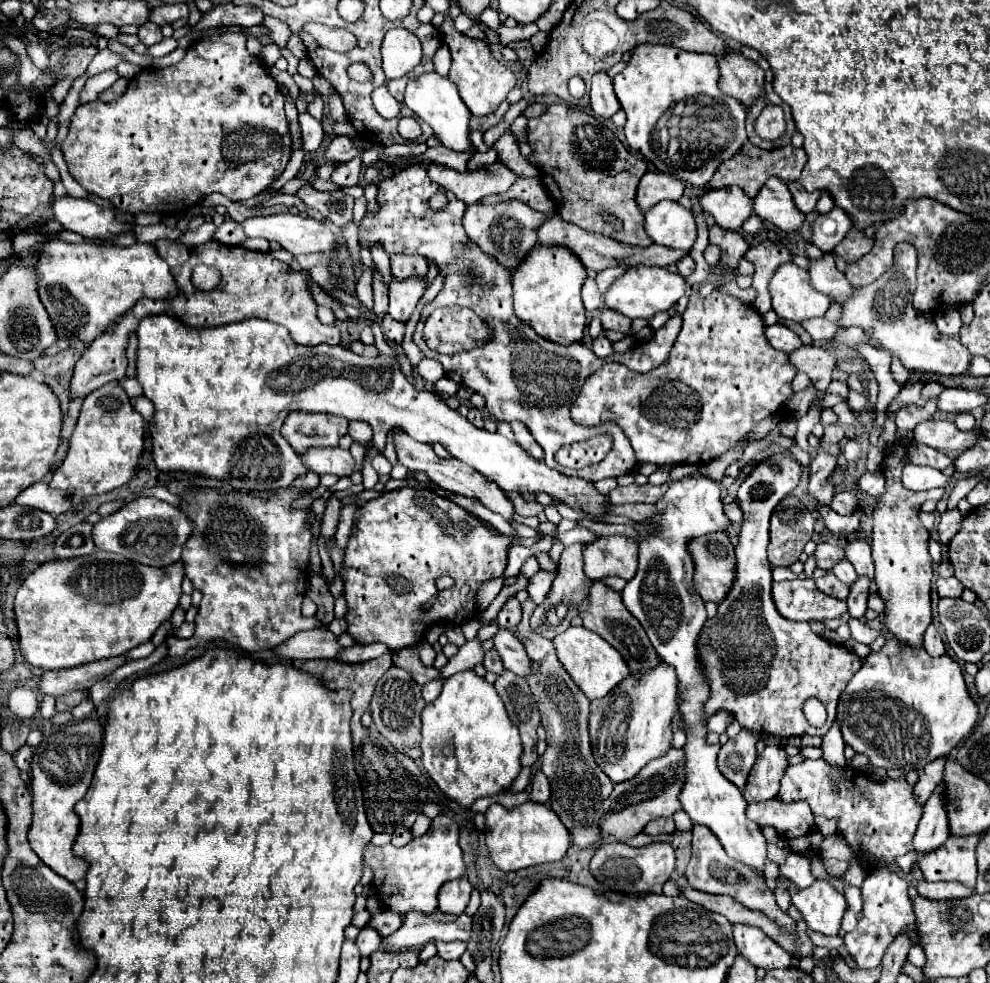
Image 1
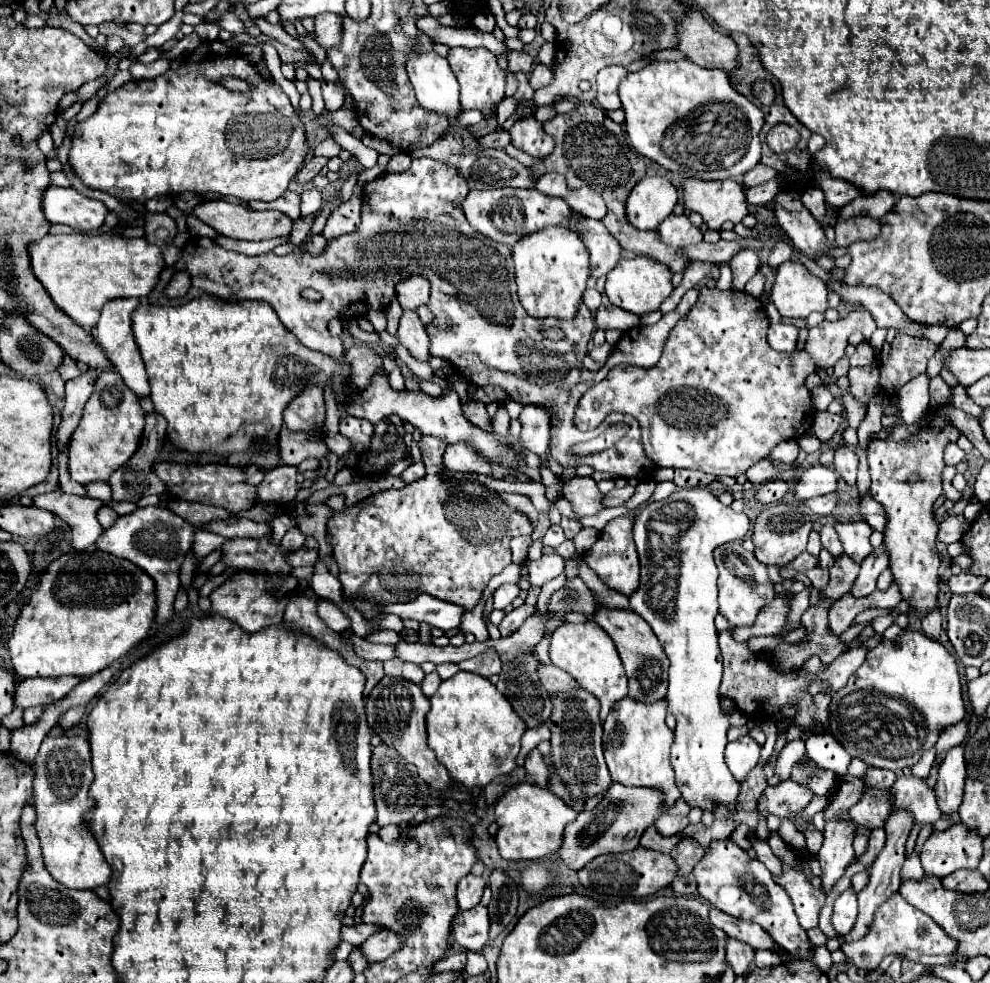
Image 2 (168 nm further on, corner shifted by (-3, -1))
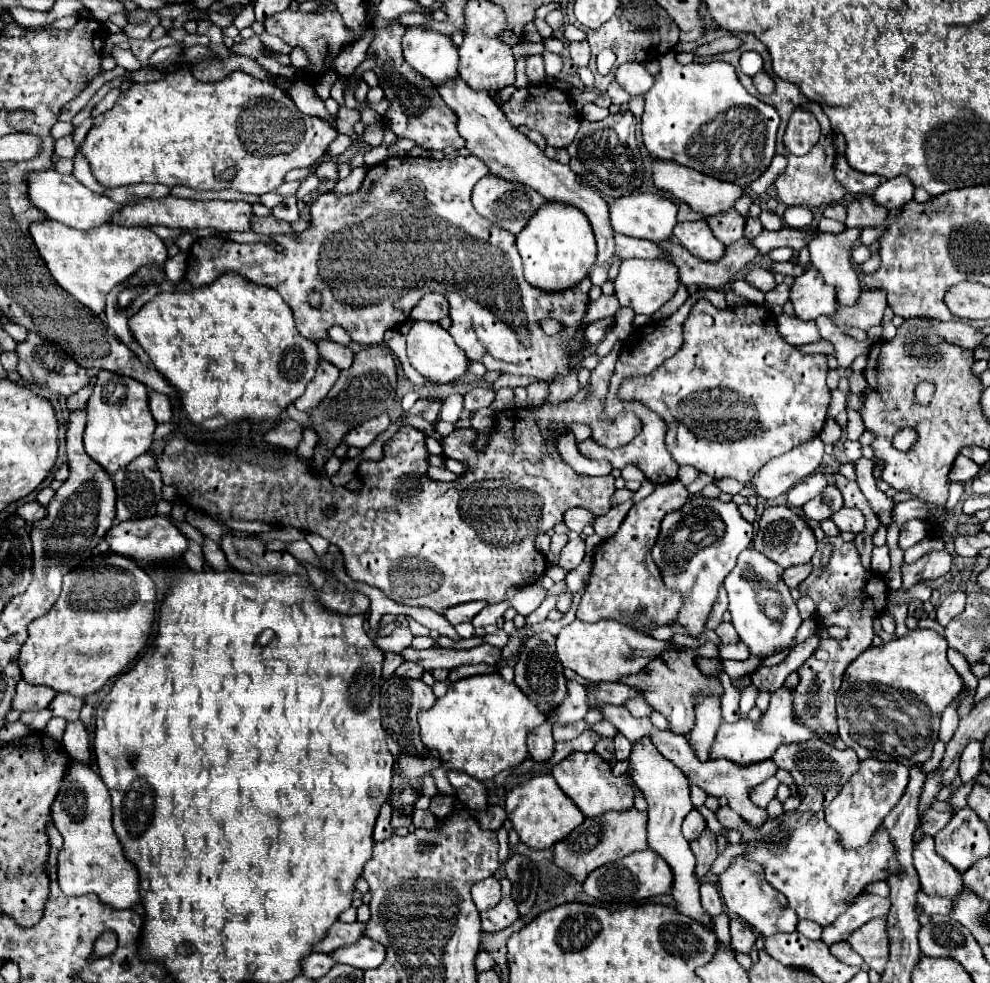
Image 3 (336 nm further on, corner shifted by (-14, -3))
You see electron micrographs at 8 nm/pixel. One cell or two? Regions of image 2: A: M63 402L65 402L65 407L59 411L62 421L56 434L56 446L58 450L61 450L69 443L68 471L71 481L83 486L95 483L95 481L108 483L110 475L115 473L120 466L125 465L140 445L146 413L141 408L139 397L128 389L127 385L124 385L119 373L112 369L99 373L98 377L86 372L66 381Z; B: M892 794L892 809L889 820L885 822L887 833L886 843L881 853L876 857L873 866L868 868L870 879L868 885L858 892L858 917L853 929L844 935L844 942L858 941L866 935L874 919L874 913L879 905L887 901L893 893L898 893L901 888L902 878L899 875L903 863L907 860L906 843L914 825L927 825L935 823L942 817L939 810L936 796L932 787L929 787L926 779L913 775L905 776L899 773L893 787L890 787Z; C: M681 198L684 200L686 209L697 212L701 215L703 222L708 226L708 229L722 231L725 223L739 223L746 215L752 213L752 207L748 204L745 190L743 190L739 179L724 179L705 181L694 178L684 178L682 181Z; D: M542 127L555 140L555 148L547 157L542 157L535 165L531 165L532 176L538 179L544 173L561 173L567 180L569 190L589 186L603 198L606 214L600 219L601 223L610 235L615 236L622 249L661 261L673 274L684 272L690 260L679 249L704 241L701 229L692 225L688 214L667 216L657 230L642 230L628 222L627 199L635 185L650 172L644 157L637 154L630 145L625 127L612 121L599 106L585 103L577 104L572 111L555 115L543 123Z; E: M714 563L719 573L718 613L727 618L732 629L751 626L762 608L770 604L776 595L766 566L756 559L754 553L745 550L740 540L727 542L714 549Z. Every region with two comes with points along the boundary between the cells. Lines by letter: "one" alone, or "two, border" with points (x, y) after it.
A: two, border (97, 377), (90, 397), (82, 410), (78, 425), (69, 437), (69, 442)
B: two, border (891, 814), (896, 810), (903, 809), (910, 816), (913, 825)
C: one
D: two, border (657, 230), (658, 237), (664, 243), (678, 249)
E: one

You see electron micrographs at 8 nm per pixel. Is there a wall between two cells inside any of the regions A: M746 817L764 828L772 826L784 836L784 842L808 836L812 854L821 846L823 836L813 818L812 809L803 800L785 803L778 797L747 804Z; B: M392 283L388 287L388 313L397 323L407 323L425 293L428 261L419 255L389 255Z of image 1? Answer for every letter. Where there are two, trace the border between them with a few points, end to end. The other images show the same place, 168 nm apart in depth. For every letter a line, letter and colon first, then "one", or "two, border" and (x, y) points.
A: one
B: two, border (393, 279), (409, 278), (424, 279)

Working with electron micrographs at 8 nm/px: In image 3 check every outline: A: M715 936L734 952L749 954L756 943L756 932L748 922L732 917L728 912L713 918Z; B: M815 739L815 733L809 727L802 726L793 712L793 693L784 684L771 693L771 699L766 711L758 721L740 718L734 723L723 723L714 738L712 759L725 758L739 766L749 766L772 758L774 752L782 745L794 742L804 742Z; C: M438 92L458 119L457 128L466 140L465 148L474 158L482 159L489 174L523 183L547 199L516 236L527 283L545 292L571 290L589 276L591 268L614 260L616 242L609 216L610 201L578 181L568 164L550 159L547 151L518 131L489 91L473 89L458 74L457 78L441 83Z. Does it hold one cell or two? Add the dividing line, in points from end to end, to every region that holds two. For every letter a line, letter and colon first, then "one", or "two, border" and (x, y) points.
A: two, border (732, 917), (728, 922), (731, 946)
B: one
C: two, border (547, 200), (572, 203), (588, 220), (596, 244), (595, 265)

